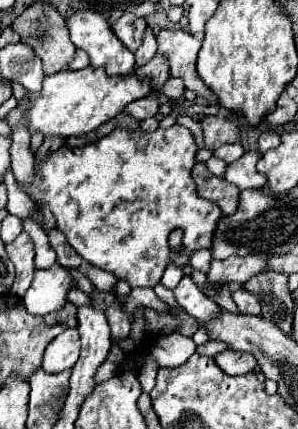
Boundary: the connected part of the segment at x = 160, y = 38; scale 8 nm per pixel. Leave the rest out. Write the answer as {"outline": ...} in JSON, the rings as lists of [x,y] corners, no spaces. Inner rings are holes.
{"outline":[[[153,29],[153,35],[157,39],[157,53],[163,55],[169,63],[169,75],[183,79],[185,87],[191,89],[195,95],[207,99],[209,103],[217,103],[213,91],[199,79],[195,71],[201,41],[197,41],[191,33],[183,29]]]}

